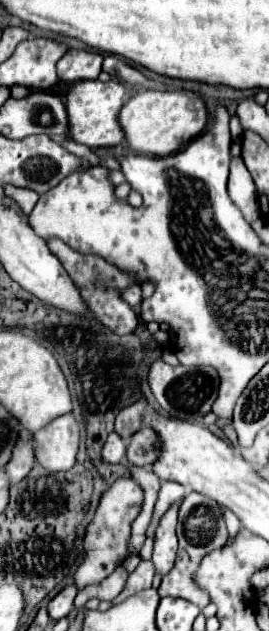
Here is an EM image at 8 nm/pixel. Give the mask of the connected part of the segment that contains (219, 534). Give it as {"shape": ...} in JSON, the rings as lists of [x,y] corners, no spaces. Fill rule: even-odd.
{"shape":[[[189,493],[179,509],[179,523],[177,523],[177,537],[179,537],[179,551],[177,551],[177,559],[173,569],[163,577],[161,585],[159,585],[159,595],[161,597],[181,597],[187,599],[191,603],[195,603],[197,607],[205,607],[209,603],[209,595],[203,593],[201,589],[197,589],[197,585],[193,583],[193,573],[199,565],[199,561],[213,549],[219,549],[227,543],[229,535],[227,535],[227,527],[223,521],[223,513],[221,507],[199,493]]]}

